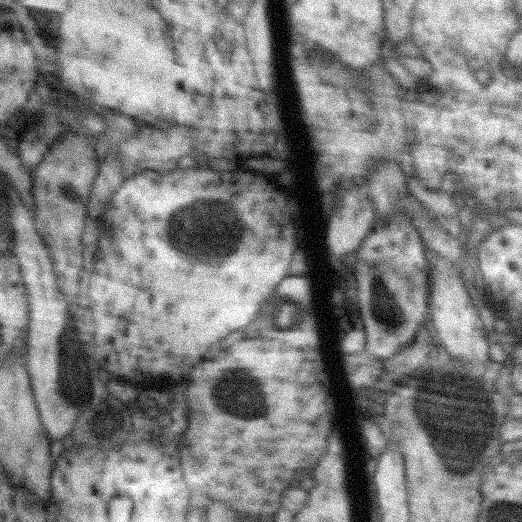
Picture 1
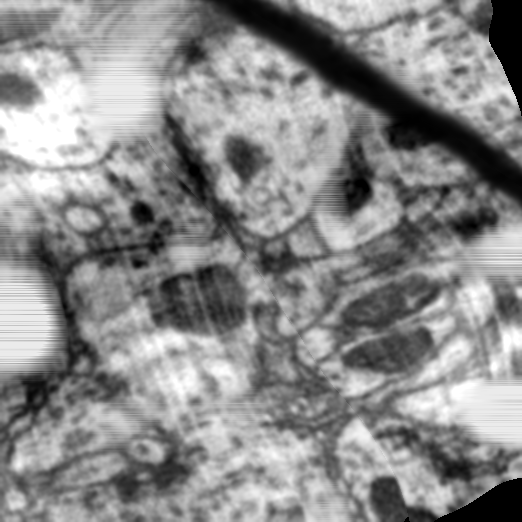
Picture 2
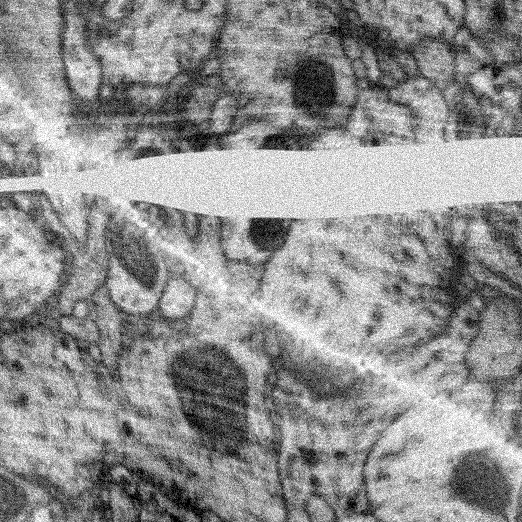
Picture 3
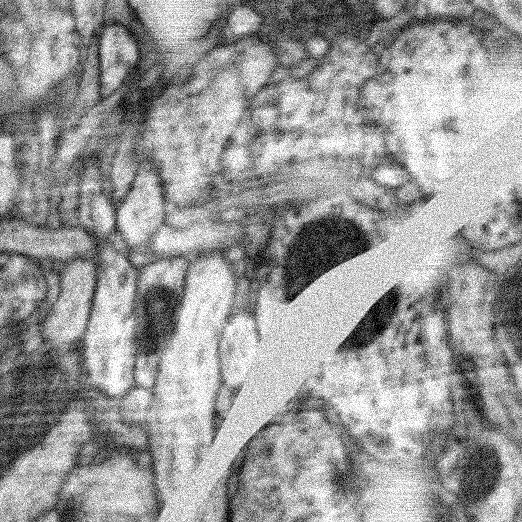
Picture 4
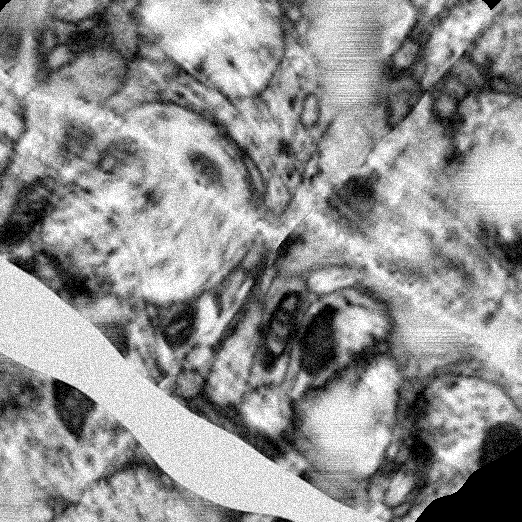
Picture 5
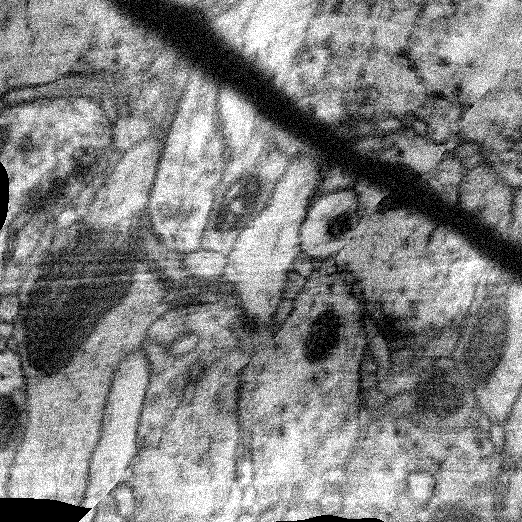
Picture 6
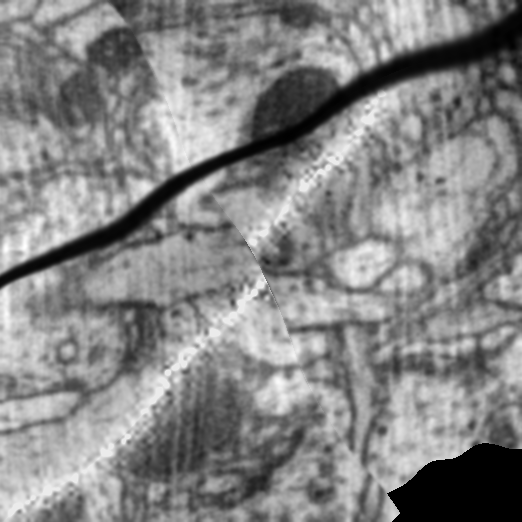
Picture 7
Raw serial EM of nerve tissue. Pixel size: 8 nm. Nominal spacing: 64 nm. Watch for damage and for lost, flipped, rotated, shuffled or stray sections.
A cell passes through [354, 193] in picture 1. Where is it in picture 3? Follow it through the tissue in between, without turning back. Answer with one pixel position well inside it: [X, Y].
[176, 300]

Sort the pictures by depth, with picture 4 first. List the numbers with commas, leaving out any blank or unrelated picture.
4, 7, 6, 1, 5, 2, 3

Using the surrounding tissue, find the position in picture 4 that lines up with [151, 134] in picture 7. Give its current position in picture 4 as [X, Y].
[388, 436]

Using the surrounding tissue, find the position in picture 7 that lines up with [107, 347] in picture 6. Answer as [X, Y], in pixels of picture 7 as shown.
[103, 417]

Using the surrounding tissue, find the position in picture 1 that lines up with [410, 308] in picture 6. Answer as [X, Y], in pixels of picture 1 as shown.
[151, 366]

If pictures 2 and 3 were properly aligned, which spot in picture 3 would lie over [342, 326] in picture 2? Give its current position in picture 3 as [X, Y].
[183, 281]

